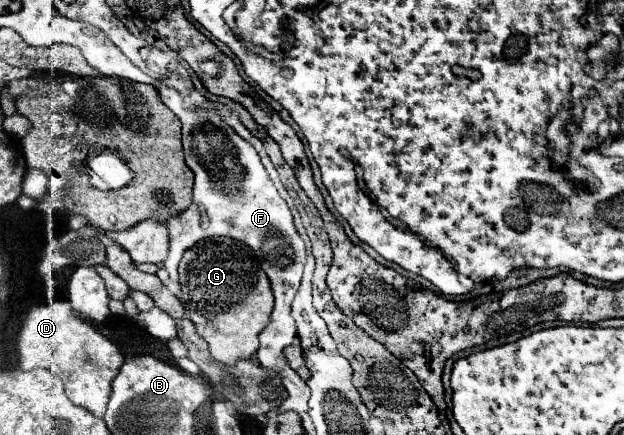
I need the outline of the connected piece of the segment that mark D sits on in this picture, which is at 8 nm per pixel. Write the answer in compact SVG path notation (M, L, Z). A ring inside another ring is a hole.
M54 300L44 306L34 306L26 312L18 334L18 362L20 370L48 368L66 386L66 396L76 406L86 408L102 418L106 412L110 384L124 364L120 350L104 338L90 322L80 318L68 300Z

